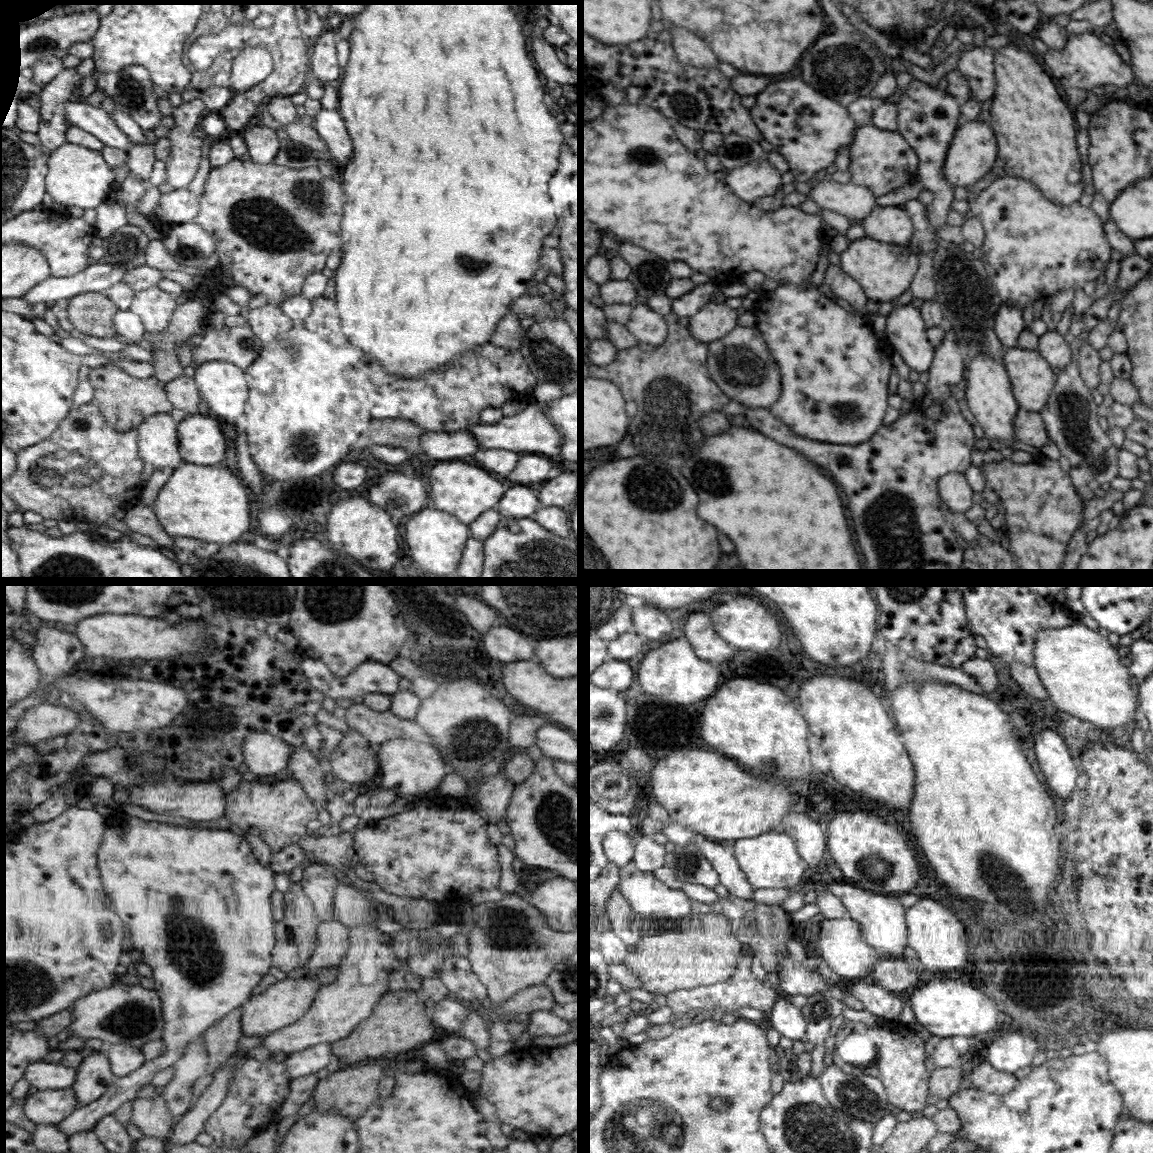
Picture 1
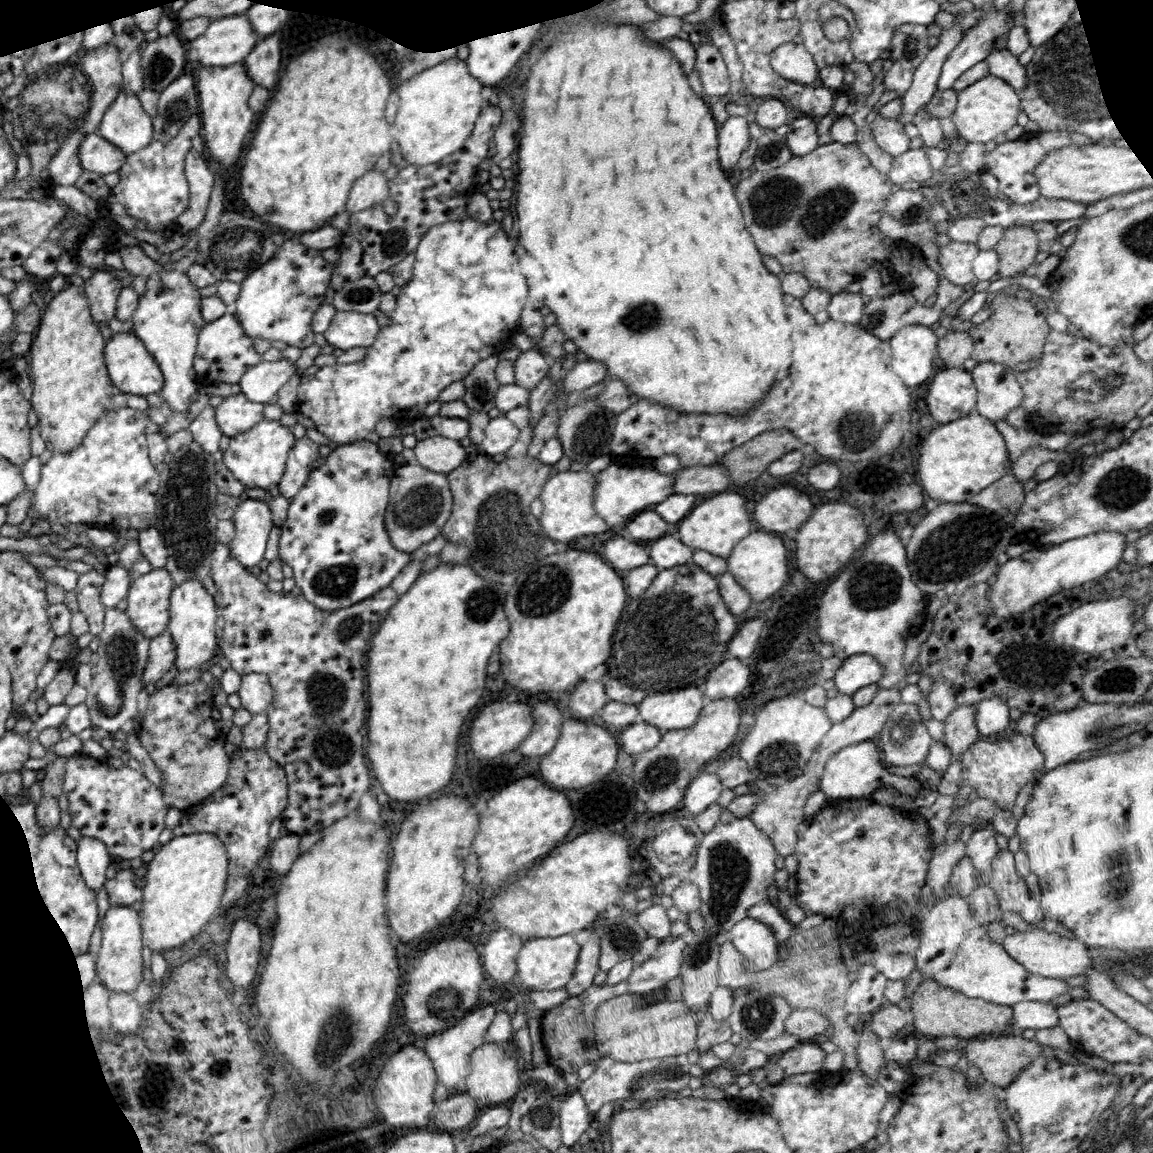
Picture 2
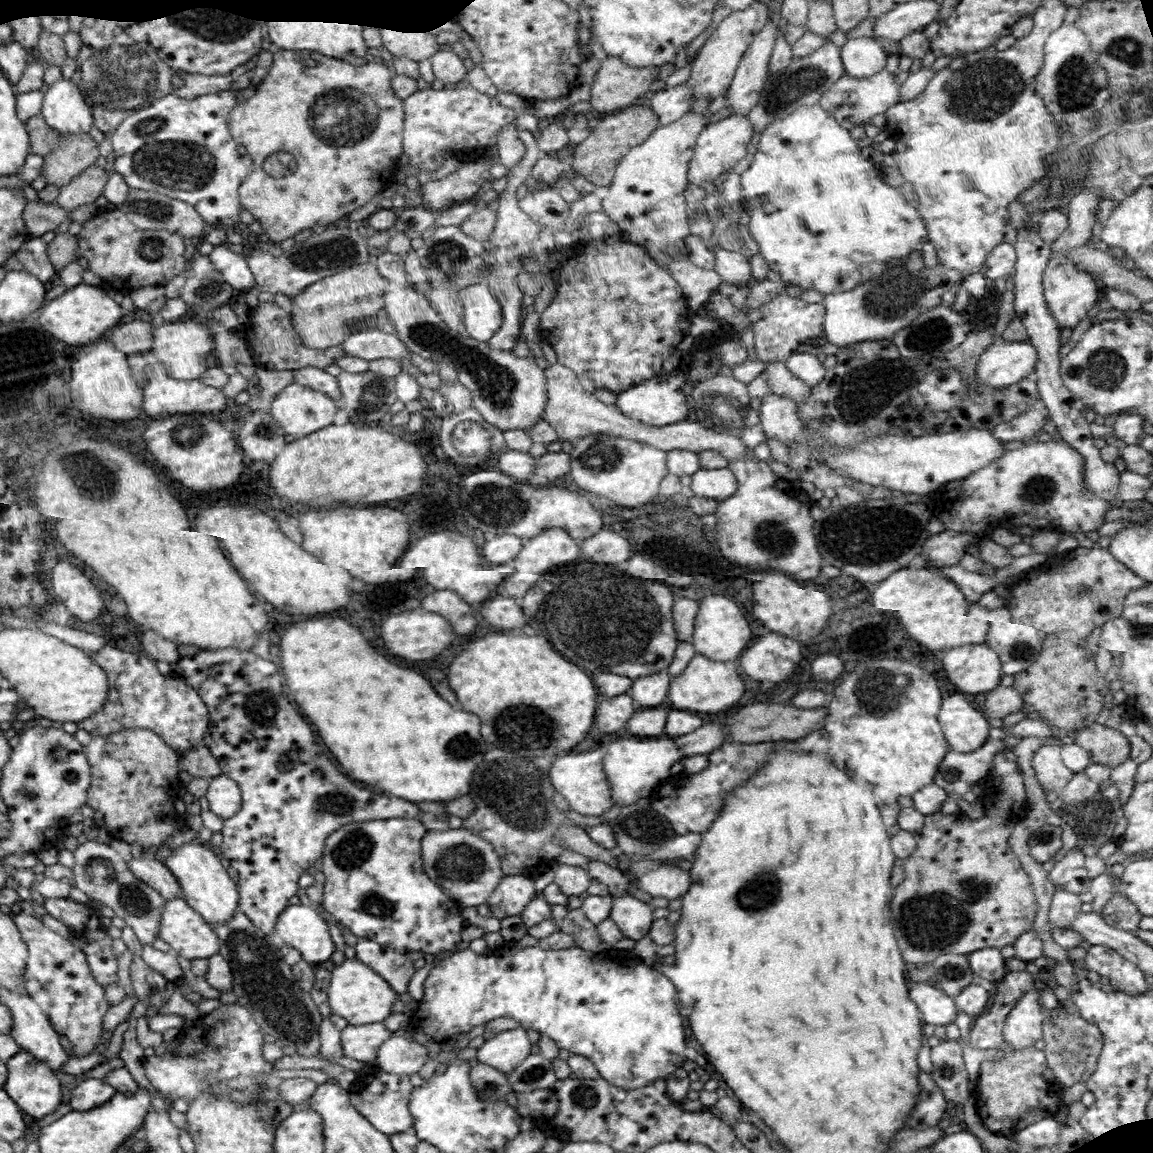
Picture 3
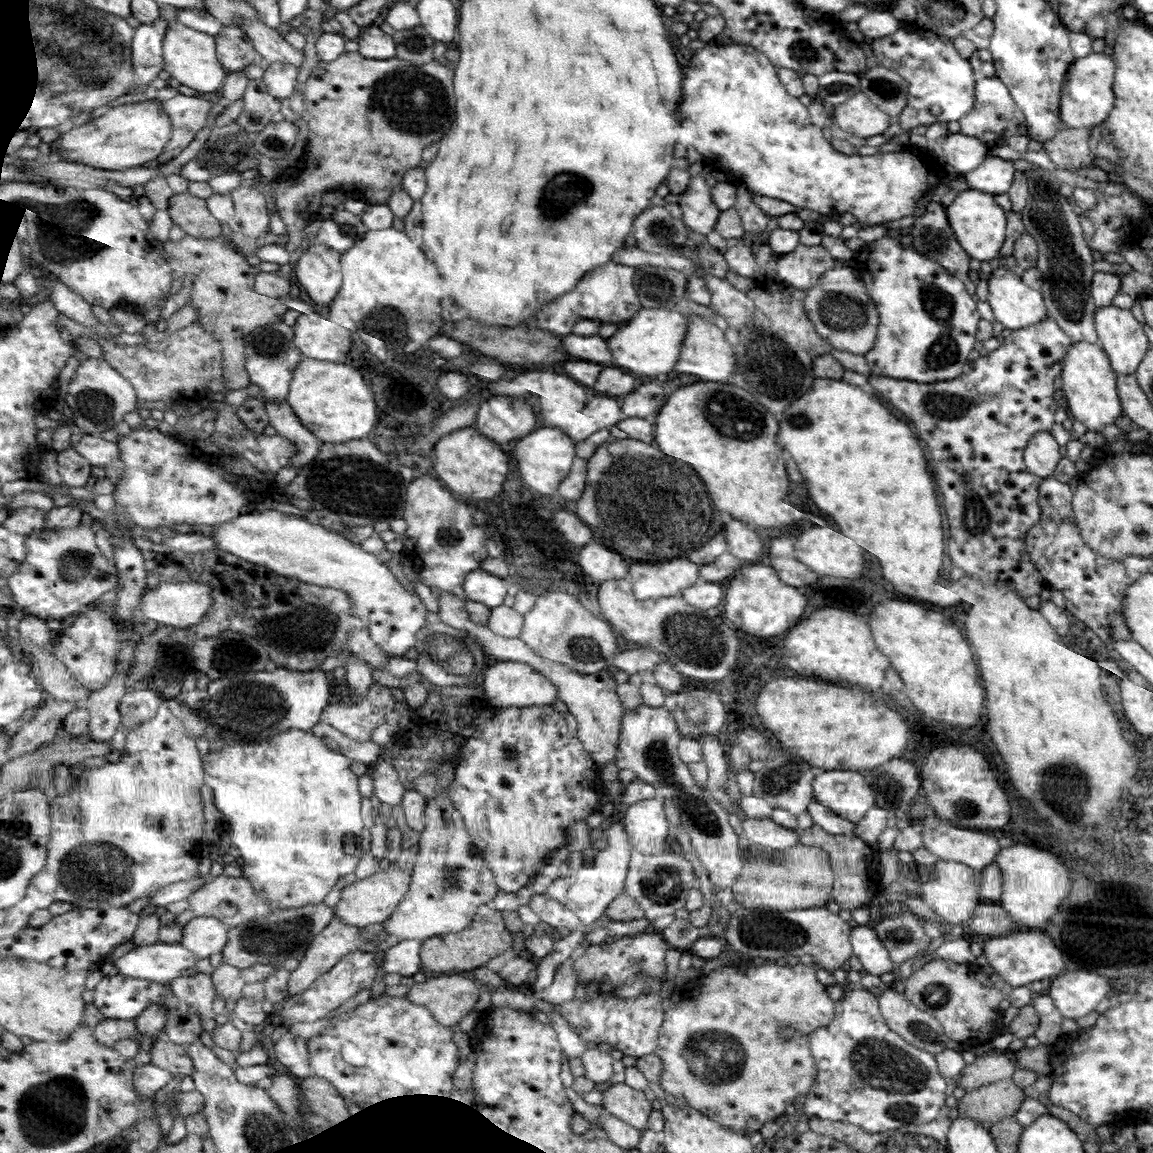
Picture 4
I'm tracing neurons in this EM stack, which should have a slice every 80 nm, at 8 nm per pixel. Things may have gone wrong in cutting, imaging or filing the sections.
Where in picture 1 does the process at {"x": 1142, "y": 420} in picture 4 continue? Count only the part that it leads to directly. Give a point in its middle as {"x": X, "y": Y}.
{"x": 1028, "y": 425}

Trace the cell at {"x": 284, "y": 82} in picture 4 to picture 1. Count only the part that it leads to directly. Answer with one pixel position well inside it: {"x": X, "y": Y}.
{"x": 187, "y": 152}

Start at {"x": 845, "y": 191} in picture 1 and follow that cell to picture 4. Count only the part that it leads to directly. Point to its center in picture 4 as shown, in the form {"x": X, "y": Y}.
{"x": 964, "y": 153}

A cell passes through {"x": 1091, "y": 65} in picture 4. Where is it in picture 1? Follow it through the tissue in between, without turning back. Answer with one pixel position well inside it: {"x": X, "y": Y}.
{"x": 973, "y": 151}

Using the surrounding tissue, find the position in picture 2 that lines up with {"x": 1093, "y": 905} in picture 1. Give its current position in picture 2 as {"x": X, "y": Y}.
{"x": 252, "y": 1104}

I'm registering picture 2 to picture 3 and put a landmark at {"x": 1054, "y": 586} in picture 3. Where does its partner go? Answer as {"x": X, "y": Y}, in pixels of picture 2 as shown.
{"x": 1082, "y": 402}

